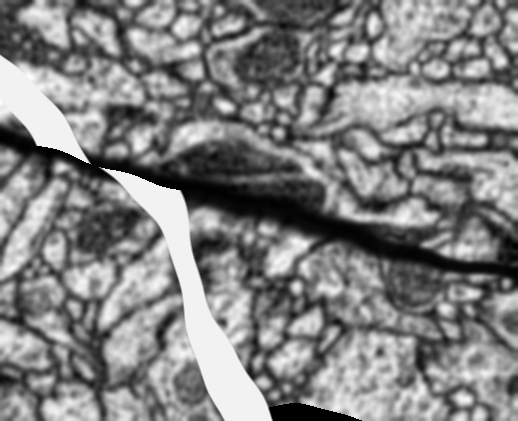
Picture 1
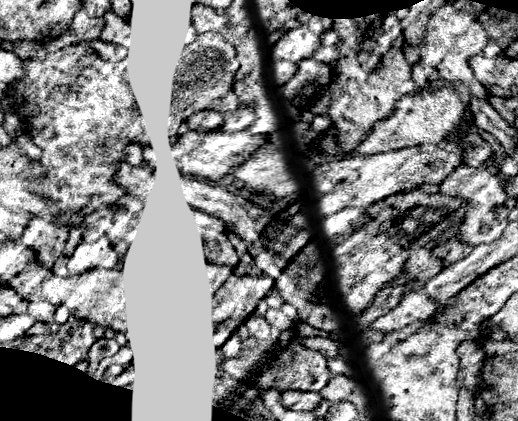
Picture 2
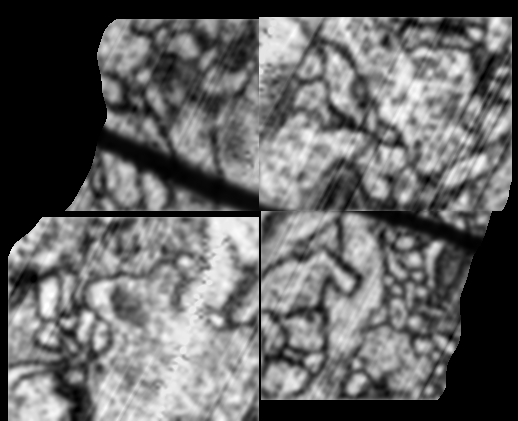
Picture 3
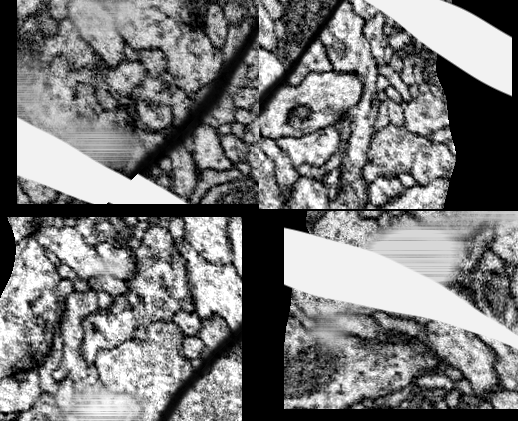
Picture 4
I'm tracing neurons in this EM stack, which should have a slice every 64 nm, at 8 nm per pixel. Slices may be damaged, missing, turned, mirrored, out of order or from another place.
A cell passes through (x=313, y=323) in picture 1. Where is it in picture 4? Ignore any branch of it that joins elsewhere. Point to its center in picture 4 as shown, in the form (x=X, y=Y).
(x=120, y=262)

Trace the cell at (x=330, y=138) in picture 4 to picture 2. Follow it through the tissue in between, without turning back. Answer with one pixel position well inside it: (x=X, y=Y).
(x=98, y=253)

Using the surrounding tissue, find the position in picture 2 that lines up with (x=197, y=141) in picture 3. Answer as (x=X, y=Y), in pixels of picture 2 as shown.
(x=403, y=135)

